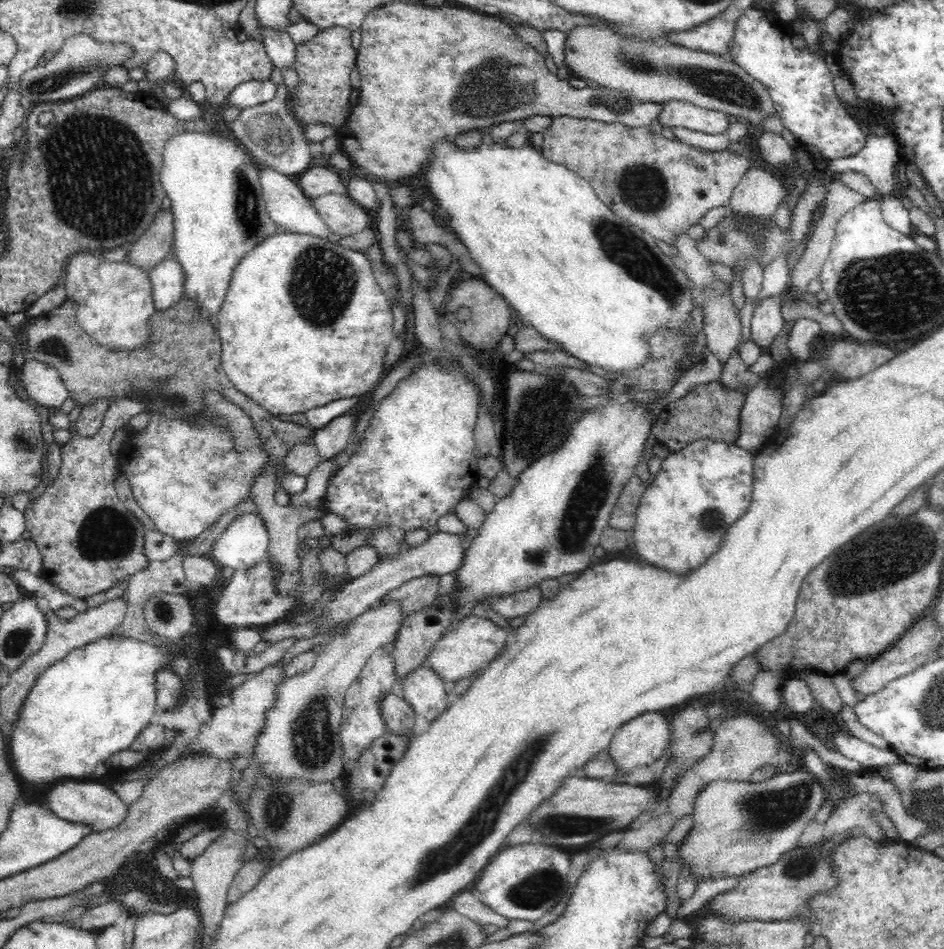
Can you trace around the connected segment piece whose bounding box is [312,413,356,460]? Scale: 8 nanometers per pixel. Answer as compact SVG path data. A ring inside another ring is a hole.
M348 413L334 418L327 426L318 429L312 437L322 460L330 460L344 451L350 434L355 430L354 418Z

